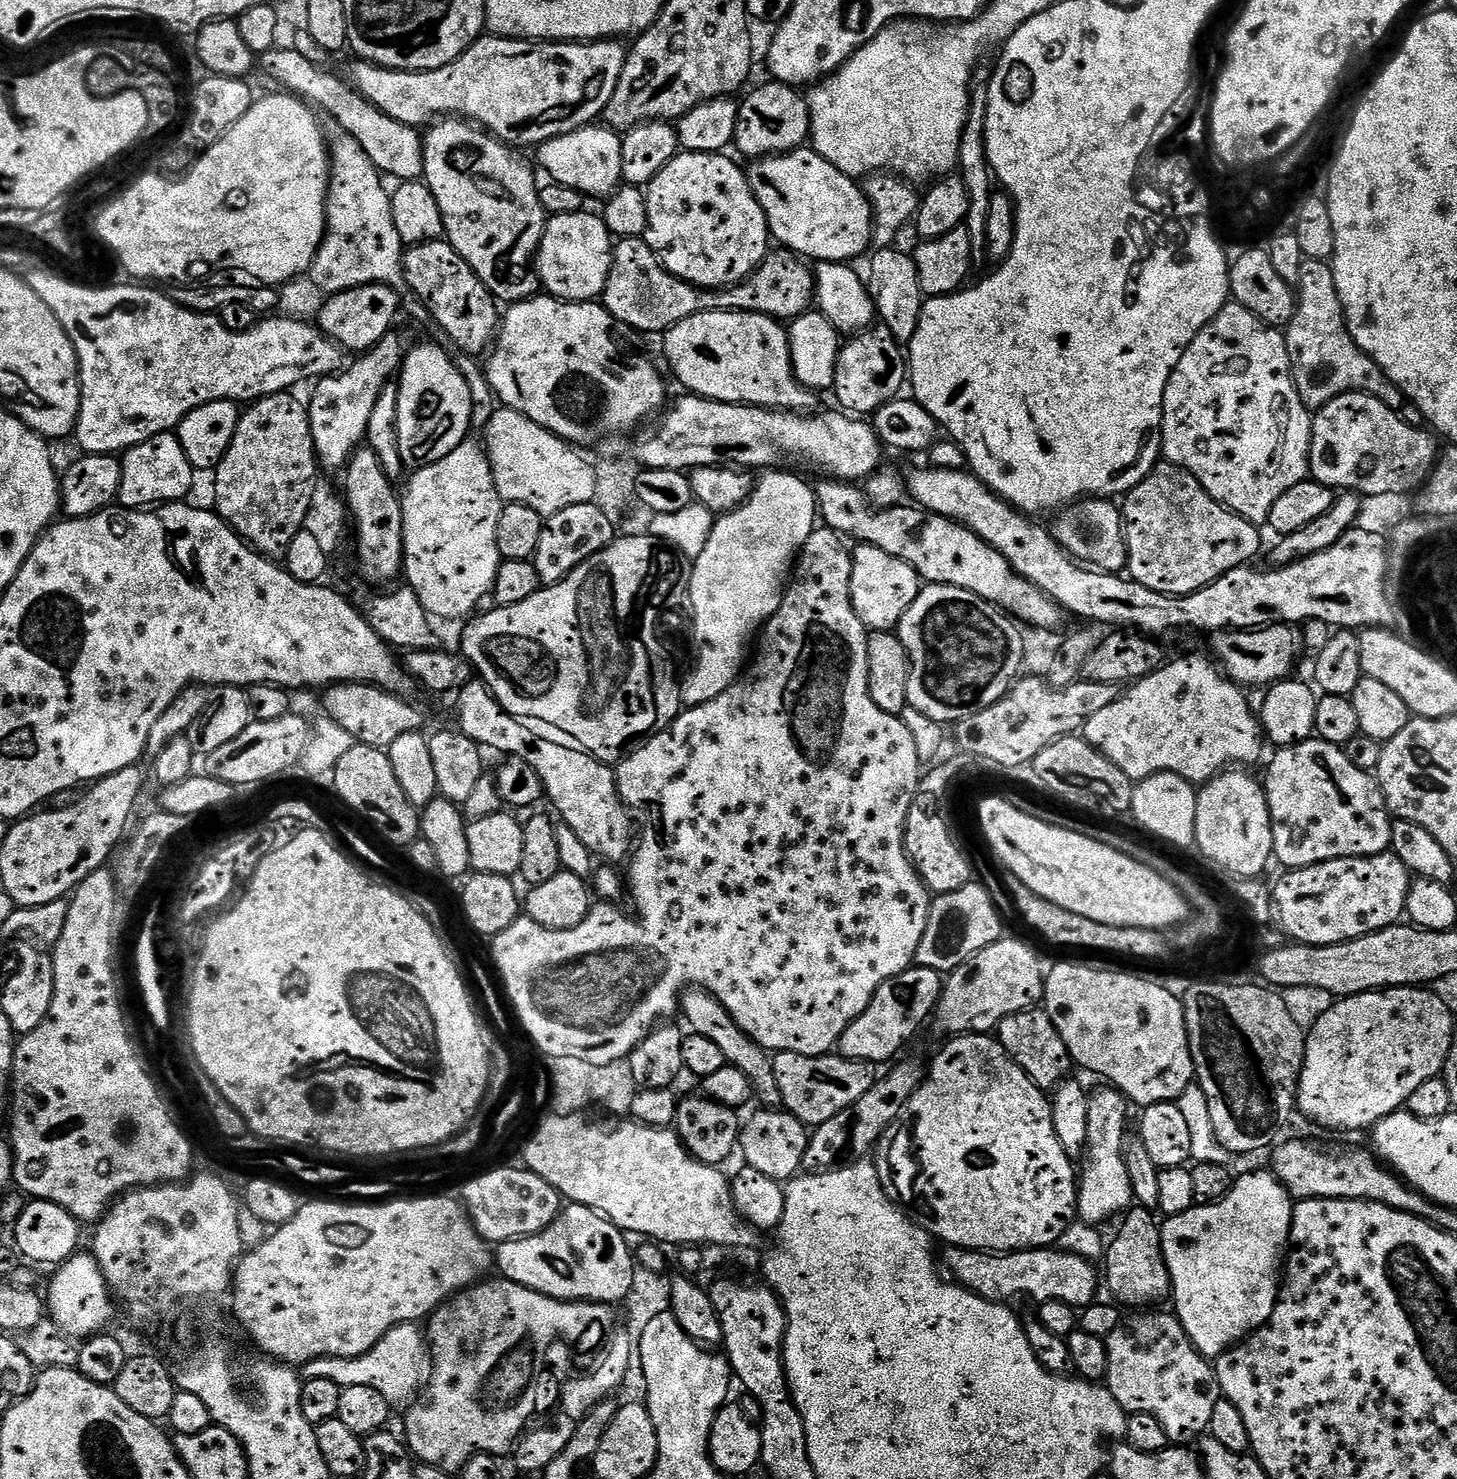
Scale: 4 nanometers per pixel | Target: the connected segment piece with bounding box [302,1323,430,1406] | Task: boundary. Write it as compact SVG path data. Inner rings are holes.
M415 1323L399 1324L397 1328L388 1331L369 1352L361 1356L323 1356L311 1360L309 1364L303 1365L303 1379L330 1378L340 1389L350 1386L374 1386L374 1390L378 1390L378 1394L382 1394L382 1398L386 1398L388 1404L407 1405L421 1391L430 1371L430 1353L426 1347L426 1336L421 1329L419 1332L416 1328L419 1327Z

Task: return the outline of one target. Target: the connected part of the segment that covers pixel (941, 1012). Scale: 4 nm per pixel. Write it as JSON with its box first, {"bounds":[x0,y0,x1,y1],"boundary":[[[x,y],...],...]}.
{"bounds":[934,938,1046,1034],"boundary":[[[1001,938],[995,940],[990,946],[978,950],[962,966],[947,973],[940,989],[940,1000],[936,1004],[934,1024],[940,1032],[952,1032],[948,1034],[988,1034],[999,1029],[1000,1020],[1015,1012],[1021,1012],[1027,1008],[1037,1007],[1044,999],[1044,981],[1046,979],[1045,965],[1040,965],[1040,956],[1028,944],[1020,940],[1007,940]]]}

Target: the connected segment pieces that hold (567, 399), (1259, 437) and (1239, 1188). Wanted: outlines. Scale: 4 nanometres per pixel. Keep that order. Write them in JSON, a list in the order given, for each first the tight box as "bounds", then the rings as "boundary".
[{"bounds":[487,294,665,446],"boundary":[[[537,294],[531,300],[518,301],[507,311],[503,313],[494,347],[487,357],[488,384],[496,391],[503,407],[518,410],[573,446],[596,444],[607,436],[639,429],[643,420],[651,421],[665,407],[664,380],[659,370],[636,353],[632,327],[618,323],[603,303],[569,302]]]},{"bounds":[1162,302,1313,526],"boundary":[[[1229,302],[1197,334],[1194,342],[1190,342],[1186,354],[1182,354],[1178,366],[1170,374],[1170,382],[1164,391],[1162,456],[1167,463],[1185,468],[1194,478],[1198,478],[1198,482],[1206,490],[1206,494],[1210,494],[1210,498],[1214,498],[1221,506],[1228,508],[1231,512],[1238,513],[1251,524],[1264,526],[1267,525],[1268,515],[1274,502],[1278,502],[1278,498],[1282,498],[1282,494],[1286,494],[1286,490],[1290,490],[1290,486],[1298,486],[1304,480],[1309,479],[1308,459],[1310,458],[1310,442],[1312,441],[1312,417],[1313,413],[1302,402],[1302,398],[1294,386],[1284,332],[1279,328],[1272,327],[1271,324],[1263,324],[1257,316],[1250,314],[1250,310],[1246,310],[1241,304]]]},{"bounds":[1160,1171,1293,1358],"boundary":[[[1271,1171],[1248,1172],[1244,1177],[1237,1179],[1232,1188],[1222,1199],[1215,1202],[1200,1202],[1190,1210],[1186,1210],[1177,1216],[1167,1217],[1160,1229],[1161,1250],[1164,1252],[1166,1266],[1169,1268],[1169,1277],[1172,1280],[1171,1299],[1176,1300],[1174,1314],[1182,1322],[1190,1342],[1200,1351],[1201,1356],[1215,1358],[1224,1353],[1227,1348],[1239,1344],[1241,1340],[1257,1332],[1270,1318],[1270,1314],[1276,1305],[1276,1297],[1280,1294],[1282,1283],[1282,1265],[1286,1259],[1286,1249],[1289,1247],[1288,1235],[1292,1232],[1293,1197],[1282,1187],[1280,1181],[1272,1175]]]}]

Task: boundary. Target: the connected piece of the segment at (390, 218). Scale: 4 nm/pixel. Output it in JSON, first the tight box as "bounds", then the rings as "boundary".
{"bounds":[308,113,430,324],"boundary":[[[321,113],[316,120],[329,153],[327,226],[308,277],[328,296],[362,285],[384,284],[400,296],[403,317],[430,324],[429,312],[405,282],[404,245],[395,229],[391,193],[384,188],[382,174],[333,115]]]}

